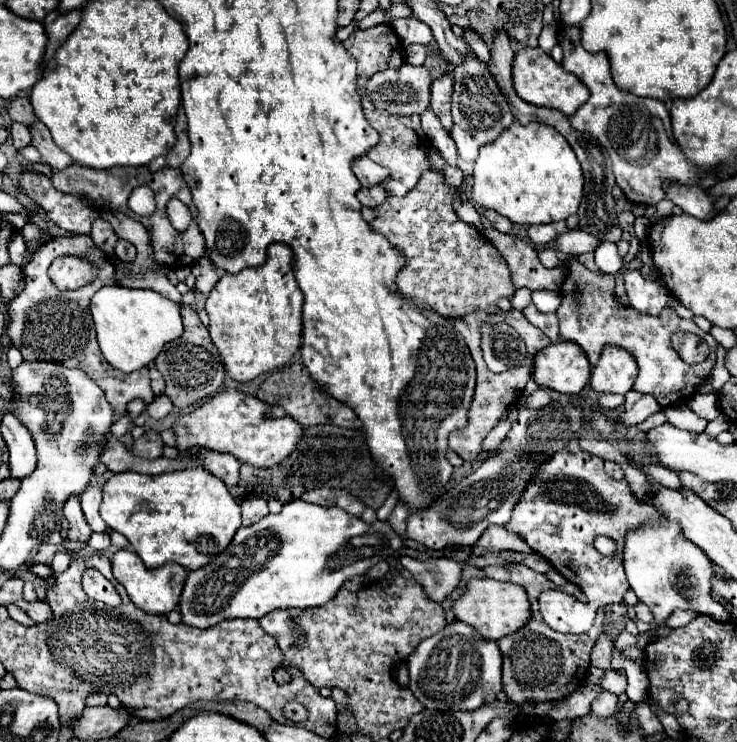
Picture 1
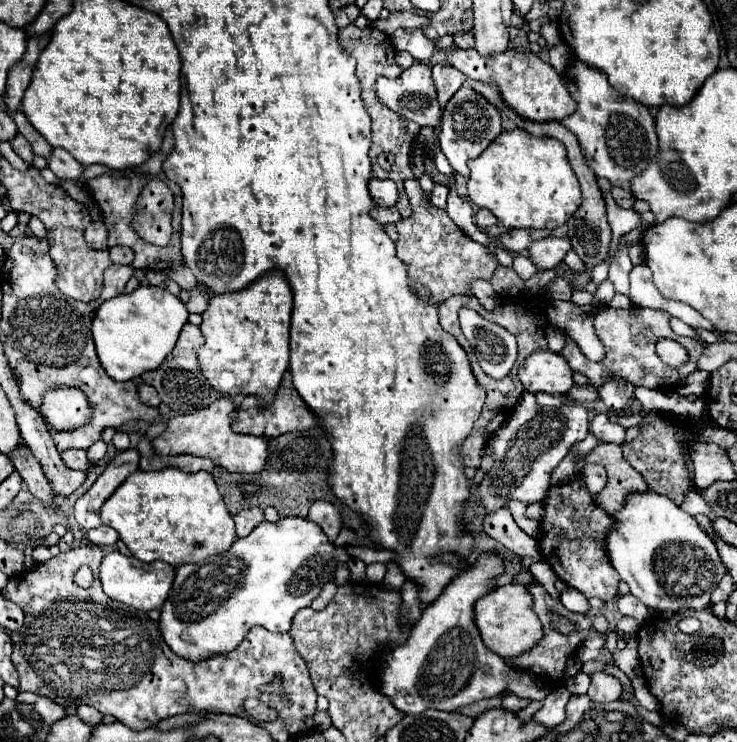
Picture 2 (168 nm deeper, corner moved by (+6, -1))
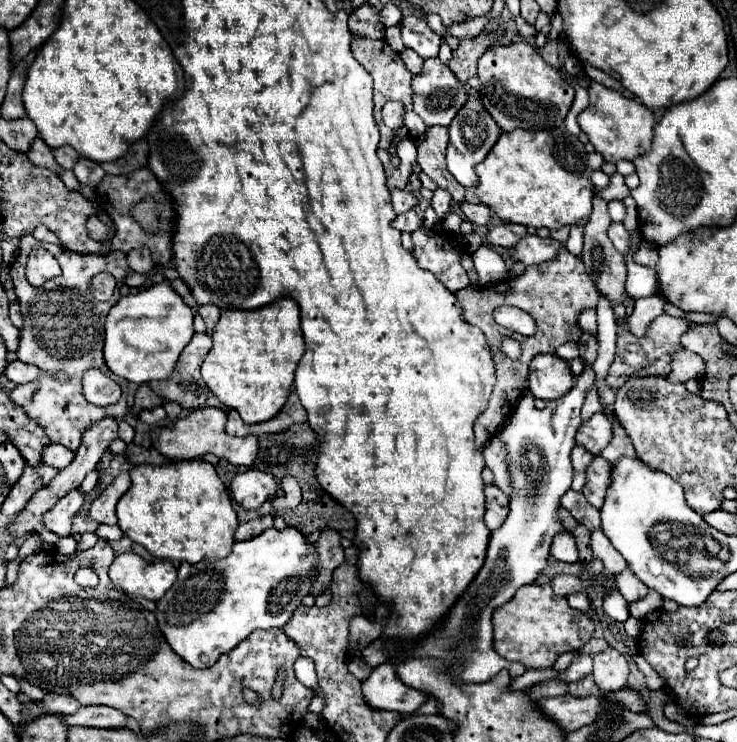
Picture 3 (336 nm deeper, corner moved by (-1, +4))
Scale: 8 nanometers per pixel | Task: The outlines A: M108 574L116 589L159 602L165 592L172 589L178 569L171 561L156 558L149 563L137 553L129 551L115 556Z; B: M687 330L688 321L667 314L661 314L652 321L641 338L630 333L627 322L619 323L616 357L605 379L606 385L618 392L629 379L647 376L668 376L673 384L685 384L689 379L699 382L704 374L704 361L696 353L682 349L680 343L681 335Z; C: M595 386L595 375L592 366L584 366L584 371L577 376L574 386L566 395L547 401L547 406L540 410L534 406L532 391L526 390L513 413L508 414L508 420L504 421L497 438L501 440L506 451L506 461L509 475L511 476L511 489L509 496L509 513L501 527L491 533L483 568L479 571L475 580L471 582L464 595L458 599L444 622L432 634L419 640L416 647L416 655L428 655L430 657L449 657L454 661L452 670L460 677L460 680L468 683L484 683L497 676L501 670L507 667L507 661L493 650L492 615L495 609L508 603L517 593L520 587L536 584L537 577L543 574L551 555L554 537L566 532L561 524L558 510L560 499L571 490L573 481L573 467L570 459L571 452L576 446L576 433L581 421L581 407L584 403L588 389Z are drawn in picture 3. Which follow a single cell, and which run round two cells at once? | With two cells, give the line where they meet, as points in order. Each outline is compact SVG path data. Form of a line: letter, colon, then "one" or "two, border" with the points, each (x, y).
A: one
B: two, border (681, 349), (678, 349), (671, 356), (671, 366), (668, 375)
C: one

